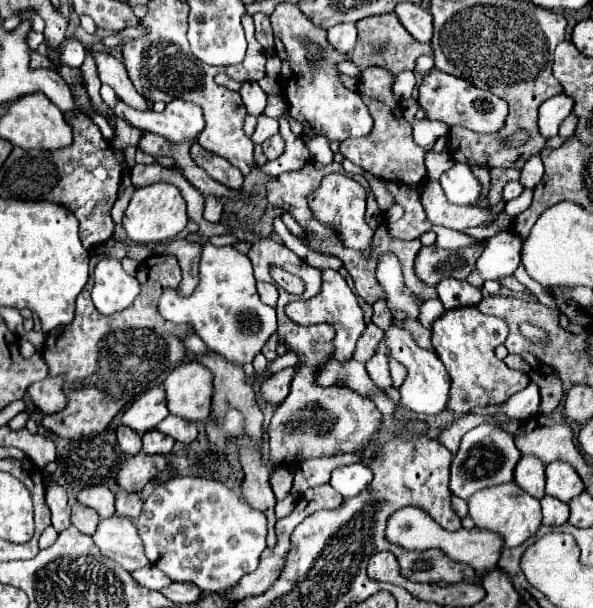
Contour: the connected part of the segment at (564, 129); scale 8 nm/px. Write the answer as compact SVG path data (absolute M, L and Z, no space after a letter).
M572 111L562 123L560 123L560 135L564 137L564 139L568 139L570 137L570 133L574 133L574 129L576 129L576 113Z

